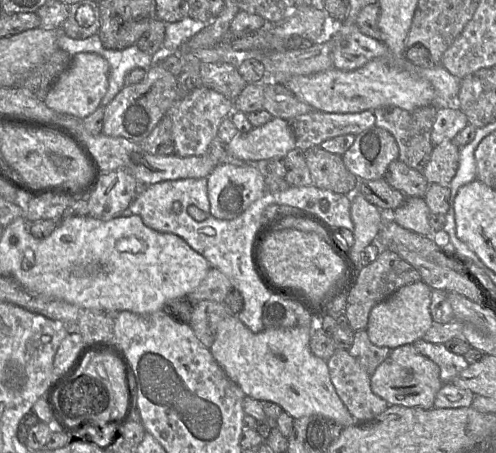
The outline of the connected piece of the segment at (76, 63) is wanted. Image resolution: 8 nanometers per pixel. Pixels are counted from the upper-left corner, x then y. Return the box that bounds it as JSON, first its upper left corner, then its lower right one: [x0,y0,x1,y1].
[44,52,110,120]

